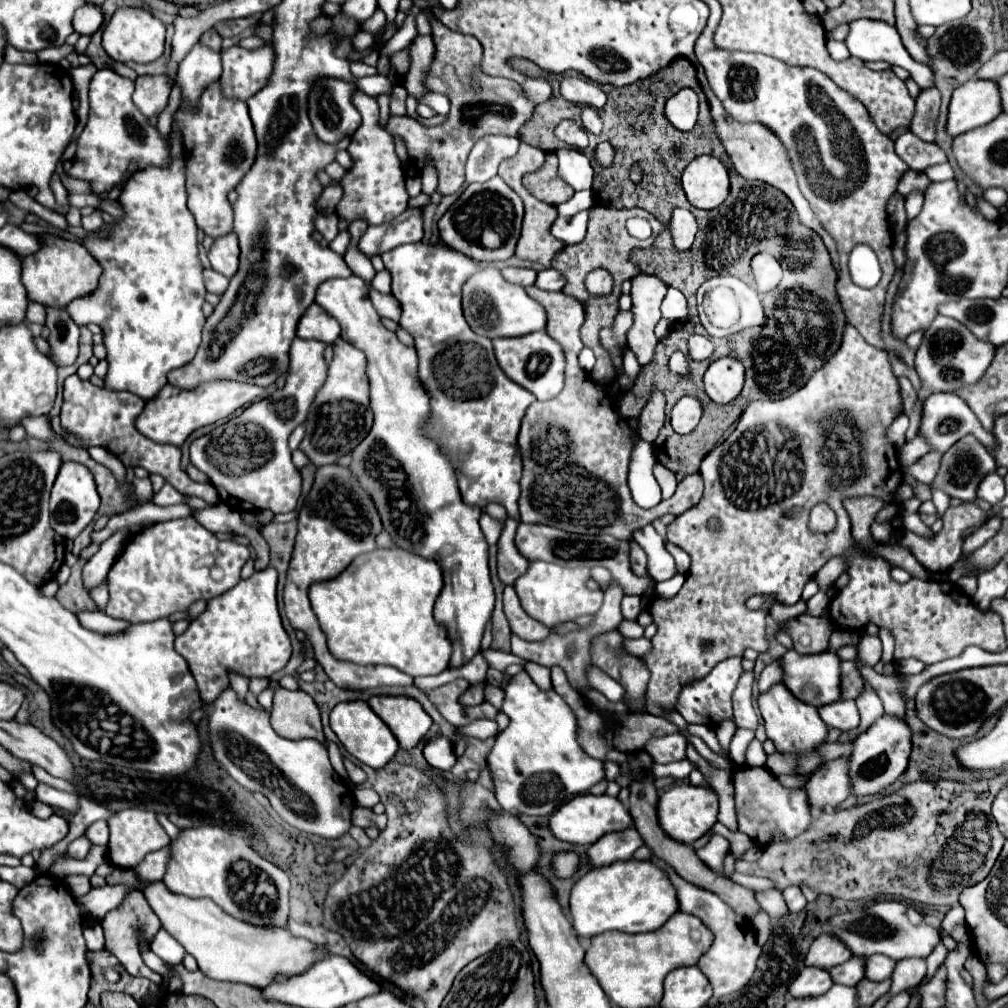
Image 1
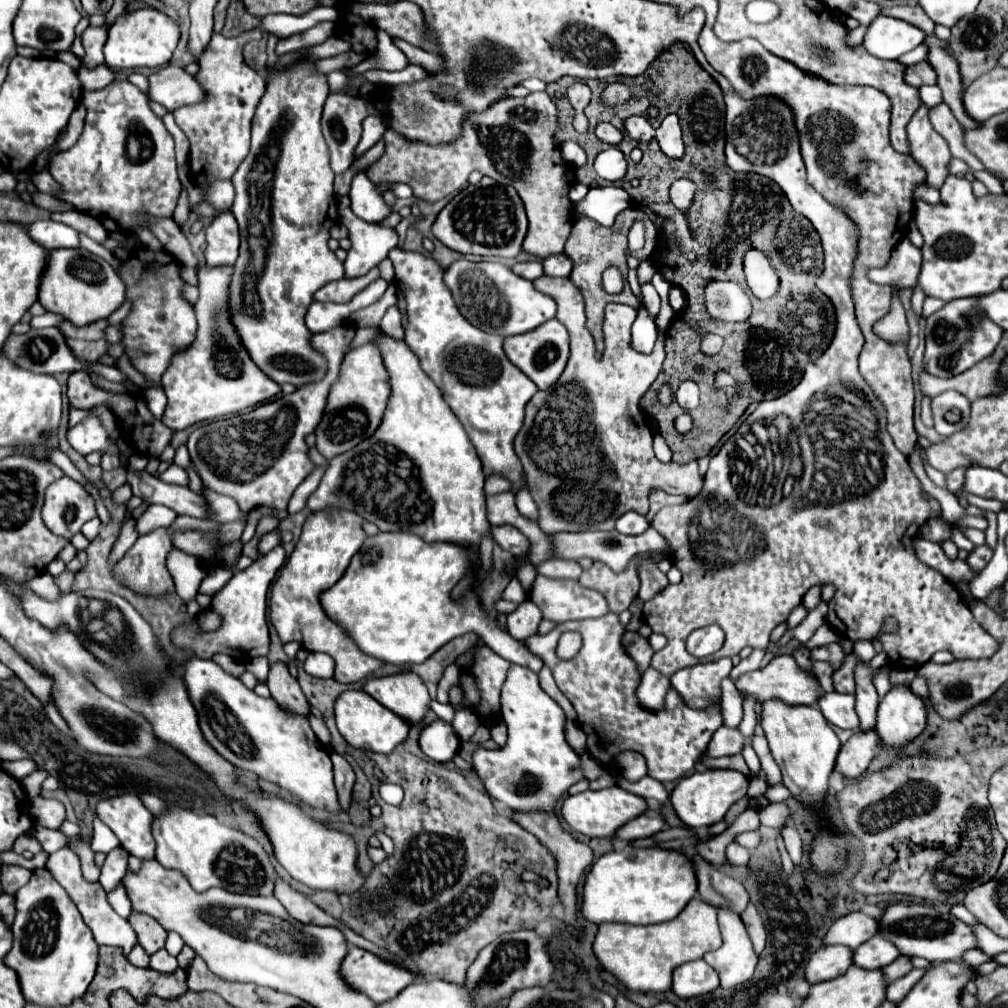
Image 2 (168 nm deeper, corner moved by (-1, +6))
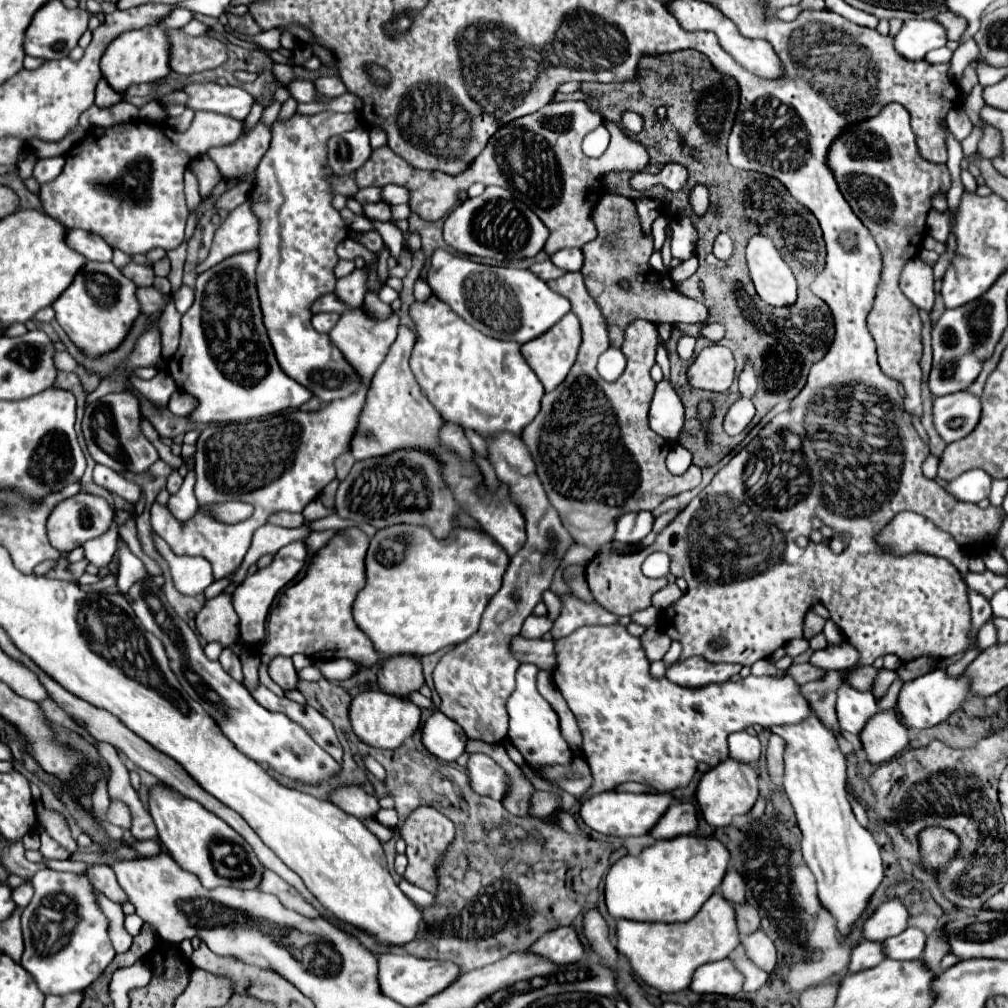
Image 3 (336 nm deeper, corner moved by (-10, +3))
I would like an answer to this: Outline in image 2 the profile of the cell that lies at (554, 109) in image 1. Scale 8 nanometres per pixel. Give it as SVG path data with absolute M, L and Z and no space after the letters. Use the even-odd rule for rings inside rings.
M672 44L666 52L662 52L648 68L644 74L634 76L634 78L606 78L606 80L588 80L586 84L592 88L592 102L586 108L586 118L590 122L588 132L580 134L572 126L572 104L566 98L566 88L570 82L568 78L560 78L554 84L548 84L546 92L554 100L560 112L560 132L558 136L562 140L574 140L578 142L586 154L588 162L586 166L576 170L576 180L586 186L608 186L608 180L602 180L594 172L594 158L602 150L602 142L596 138L594 128L606 120L614 124L622 134L624 140L616 146L628 164L626 176L620 182L620 186L632 196L634 204L638 204L646 216L656 224L660 234L670 236L670 244L662 244L658 250L658 260L656 268L662 272L662 276L680 286L686 292L686 310L684 310L684 322L688 326L670 326L666 330L666 360L664 368L660 370L658 378L650 386L650 390L644 394L640 400L640 408L652 416L658 424L660 434L668 442L668 446L674 452L674 462L684 464L698 460L702 456L708 456L710 450L720 442L720 438L738 422L738 418L746 412L746 408L752 402L760 402L764 398L774 400L788 390L792 390L804 372L804 366L812 360L816 360L822 350L828 348L828 344L834 338L834 306L830 300L814 286L814 280L820 276L824 268L824 252L820 244L820 236L816 228L794 208L790 206L788 198L784 192L776 186L766 176L754 174L754 172L732 172L724 164L724 98L718 82L696 62L690 46L686 44ZM612 82L622 82L628 84L632 90L632 96L624 104L616 106L604 106L600 102L602 90L612 84ZM650 106L658 106L660 114L658 118L650 120L652 128L658 128L662 118L666 114L676 112L680 116L680 126L684 134L684 144L686 144L686 156L682 160L672 160L668 158L656 140L650 140L646 144L638 144L628 138L628 132L624 130L624 120L630 116L644 116ZM638 146L642 148L644 156L640 164L632 164L628 158L630 150ZM688 174L700 174L700 178L692 178L698 184L696 190L696 200L688 214L684 216L674 204L670 202L668 188L674 180L688 176ZM630 178L638 178L640 186L632 188L628 182ZM708 190L708 192L706 192ZM688 226L692 226L698 232L698 238L692 238L688 232ZM758 248L764 254L768 254L772 260L776 260L776 270L780 274L780 290L776 298L772 300L758 300L752 298L754 310L750 318L742 324L730 324L730 322L714 322L710 314L706 314L706 306L702 302L702 290L706 282L712 280L730 280L738 282L744 286L744 268L742 268L742 258L746 250ZM674 252L680 252L680 260L684 266L678 266L672 262ZM692 254L696 254L696 264L692 262ZM698 262L704 262L704 272L702 266L698 268ZM686 264L690 264L686 268ZM706 274L706 276L704 276ZM788 296L788 306L778 304L776 300ZM700 300L700 302L696 302ZM782 308L788 308L788 320L782 318ZM820 318L820 320L814 320ZM702 332L714 332L724 338L724 348L714 354L706 356L700 352L700 334ZM694 366L702 366L704 374L698 374ZM718 372L728 372L736 380L736 388L714 388L714 378ZM682 380L694 380L700 386L700 406L692 410L692 428L686 434L680 434L674 428L674 420L682 414L682 408L672 400L668 406L662 406L658 400L660 388L668 384L672 392L676 392L678 384ZM738 394L738 396L734 396ZM726 402L730 406L726 406Z

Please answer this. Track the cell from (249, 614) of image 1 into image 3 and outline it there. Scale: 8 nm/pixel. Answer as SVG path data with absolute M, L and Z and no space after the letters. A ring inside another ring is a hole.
M293 541L289 545L285 545L283 549L279 549L273 557L273 563L259 569L257 573L245 577L245 581L241 585L235 587L233 591L233 607L239 615L239 627L241 627L241 639L251 645L251 647L261 647L265 641L265 619L269 613L269 607L277 595L277 591L281 587L285 587L305 565L305 557L307 557L307 549L303 545L303 541Z

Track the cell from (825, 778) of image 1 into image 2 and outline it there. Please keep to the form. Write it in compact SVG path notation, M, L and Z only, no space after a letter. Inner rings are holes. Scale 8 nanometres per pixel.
M856 730L852 738L840 748L836 758L836 770L848 778L858 778L866 772L876 750L882 746L876 730Z

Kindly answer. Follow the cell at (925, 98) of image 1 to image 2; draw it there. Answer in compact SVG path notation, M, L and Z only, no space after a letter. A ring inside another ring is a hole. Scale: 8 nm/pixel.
M940 104L930 110L930 122L932 122L934 130L948 142L954 158L964 160L970 166L970 170L986 170L982 166L982 162L974 154L970 154L970 150L966 150L964 128L958 124L958 120L954 118L954 114L950 112L950 108L946 104Z

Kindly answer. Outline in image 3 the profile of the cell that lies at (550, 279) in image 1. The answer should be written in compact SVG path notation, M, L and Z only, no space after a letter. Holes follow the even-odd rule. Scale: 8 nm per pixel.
M561 249L551 255L551 261L567 271L579 271L583 265L583 253L581 249Z

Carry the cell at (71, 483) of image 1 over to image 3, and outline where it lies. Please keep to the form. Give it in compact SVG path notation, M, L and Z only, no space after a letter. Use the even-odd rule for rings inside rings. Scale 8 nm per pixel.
M77 493L73 497L61 501L51 511L51 515L47 519L47 535L49 535L51 545L55 545L55 549L73 551L75 547L83 545L91 537L99 537L101 533L105 533L111 523L111 517L113 517L113 509L109 507L109 503L103 497L89 495L89 493Z

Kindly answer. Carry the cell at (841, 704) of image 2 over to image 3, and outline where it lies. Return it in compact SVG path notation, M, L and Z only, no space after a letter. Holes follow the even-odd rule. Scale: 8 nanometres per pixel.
M841 685L837 693L837 719L843 731L861 733L865 723L879 711L871 693L861 693L851 685Z

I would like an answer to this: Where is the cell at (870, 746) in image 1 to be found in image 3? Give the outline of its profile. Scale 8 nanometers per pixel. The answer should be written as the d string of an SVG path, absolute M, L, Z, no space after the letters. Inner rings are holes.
M935 669L923 677L903 683L893 711L905 727L927 729L927 727L933 727L933 725L945 721L955 709L959 709L963 705L963 701L967 699L967 689L969 689L967 677L947 677L945 669Z

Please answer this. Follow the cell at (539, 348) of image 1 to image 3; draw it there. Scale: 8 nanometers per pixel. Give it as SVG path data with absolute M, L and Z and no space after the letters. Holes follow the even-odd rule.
M567 313L567 317L563 317L563 321L559 321L559 325L553 325L547 333L543 333L543 337L537 337L535 341L521 345L521 353L523 353L525 361L529 363L529 367L535 371L535 375L539 377L539 381L543 383L545 391L553 391L567 377L571 365L575 363L579 345L581 345L579 321L573 313Z

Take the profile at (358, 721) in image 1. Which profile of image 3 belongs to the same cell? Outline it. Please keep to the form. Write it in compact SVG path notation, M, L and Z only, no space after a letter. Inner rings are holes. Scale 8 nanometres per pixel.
M363 691L359 693L349 709L349 719L353 725L353 733L367 745L379 747L379 749L399 749L405 739L409 739L421 721L421 709L405 699L387 695L383 691Z

